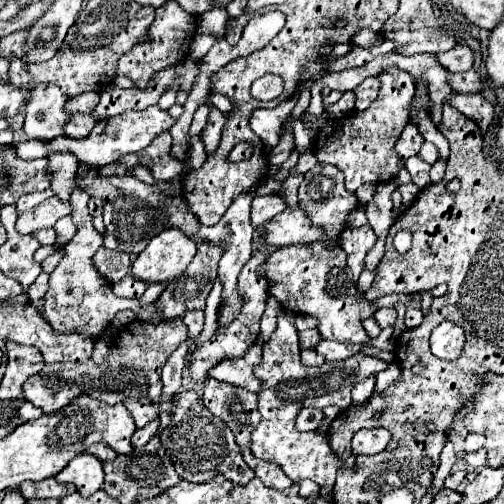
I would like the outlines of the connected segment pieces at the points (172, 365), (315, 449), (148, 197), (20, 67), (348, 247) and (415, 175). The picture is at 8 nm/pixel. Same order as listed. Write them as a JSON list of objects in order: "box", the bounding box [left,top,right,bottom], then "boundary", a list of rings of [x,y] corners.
[{"box":[160,340,188,428],"boundary":[[[188,340],[182,342],[178,346],[178,350],[172,354],[172,358],[168,358],[168,362],[164,364],[162,370],[162,382],[164,382],[164,390],[162,390],[162,414],[160,414],[160,422],[162,428],[168,426],[170,420],[170,400],[174,396],[174,392],[180,388],[180,380],[182,380],[182,368],[186,362],[186,354],[188,354]]]},{"box":[250,310,386,486],"boundary":[[[288,310],[278,312],[276,316],[278,328],[274,330],[272,338],[262,346],[262,362],[254,366],[254,376],[262,382],[262,388],[258,392],[258,410],[262,414],[262,420],[250,434],[250,450],[256,458],[280,466],[282,472],[292,482],[310,478],[318,486],[334,486],[336,472],[340,468],[352,470],[356,466],[354,458],[350,456],[348,460],[340,460],[330,450],[326,435],[318,431],[299,432],[295,429],[296,416],[302,408],[324,408],[330,404],[348,408],[350,390],[368,376],[376,376],[378,372],[382,372],[386,368],[386,362],[368,356],[364,352],[358,352],[352,358],[340,362],[326,362],[322,366],[304,366],[300,361],[301,348],[294,318],[296,316]]]},{"box":[78,166,200,254],"boundary":[[[80,166],[78,168],[78,186],[86,190],[90,196],[98,196],[104,200],[104,246],[110,250],[126,252],[126,254],[140,254],[152,236],[160,234],[164,228],[178,228],[188,238],[194,238],[194,234],[200,228],[198,218],[188,210],[188,204],[182,196],[168,198],[156,186],[148,186],[140,182],[134,176],[112,176],[112,178],[100,178],[98,170]]]},{"box":[8,60,31,87],"boundary":[[[11,60],[8,71],[9,82],[16,87],[26,87],[31,82],[31,76],[25,70],[22,60]]]},{"box":[340,224,376,280],"boundary":[[[368,224],[360,228],[346,228],[340,234],[340,246],[348,254],[348,266],[354,272],[354,280],[358,280],[360,272],[364,270],[364,256],[374,246],[374,242],[376,234]]]},{"box":[404,156,430,190],"boundary":[[[412,156],[412,158],[408,158],[408,160],[404,162],[404,166],[406,166],[406,170],[410,172],[412,182],[414,182],[420,190],[424,190],[424,186],[430,186],[430,164],[428,164],[428,162],[424,162],[424,160],[418,158],[418,156]]]}]

